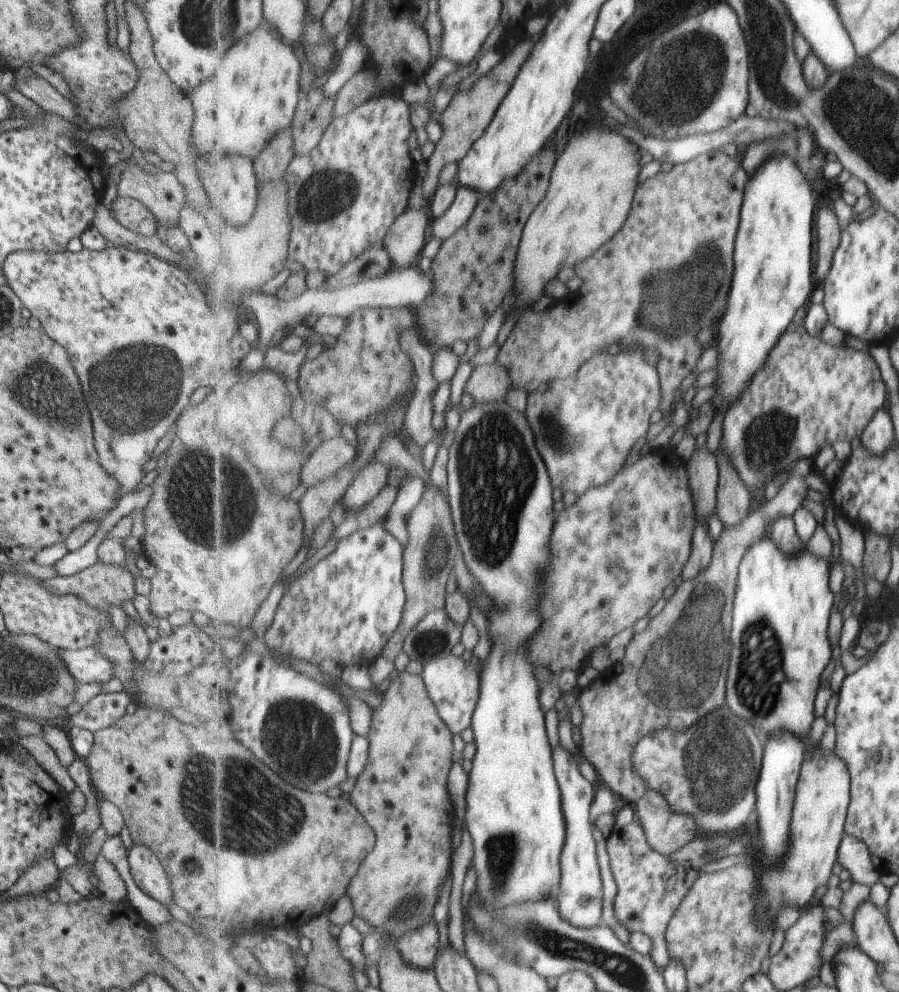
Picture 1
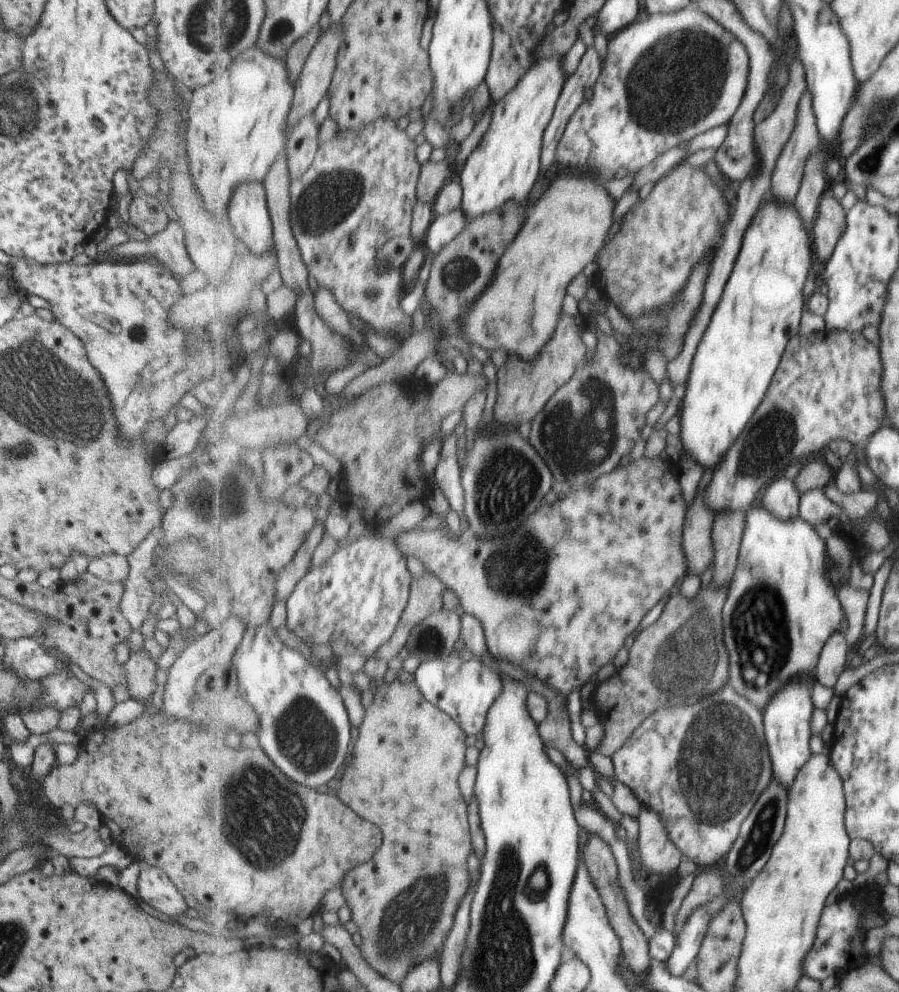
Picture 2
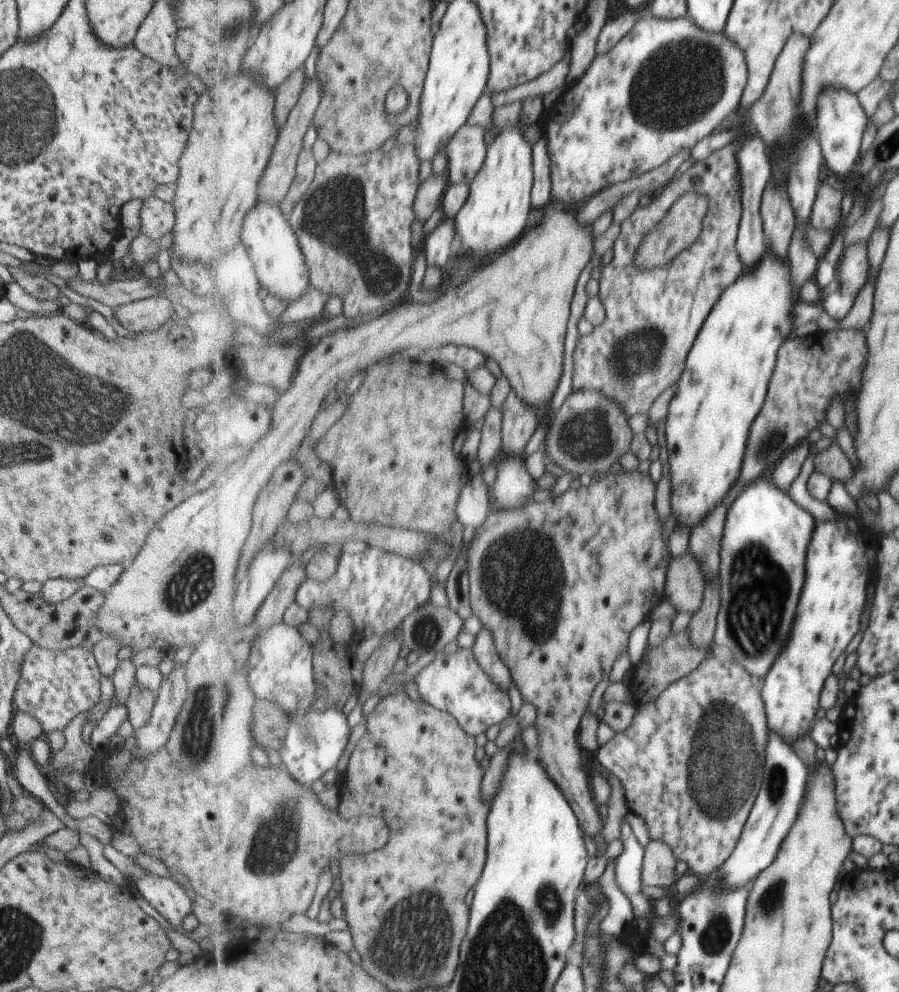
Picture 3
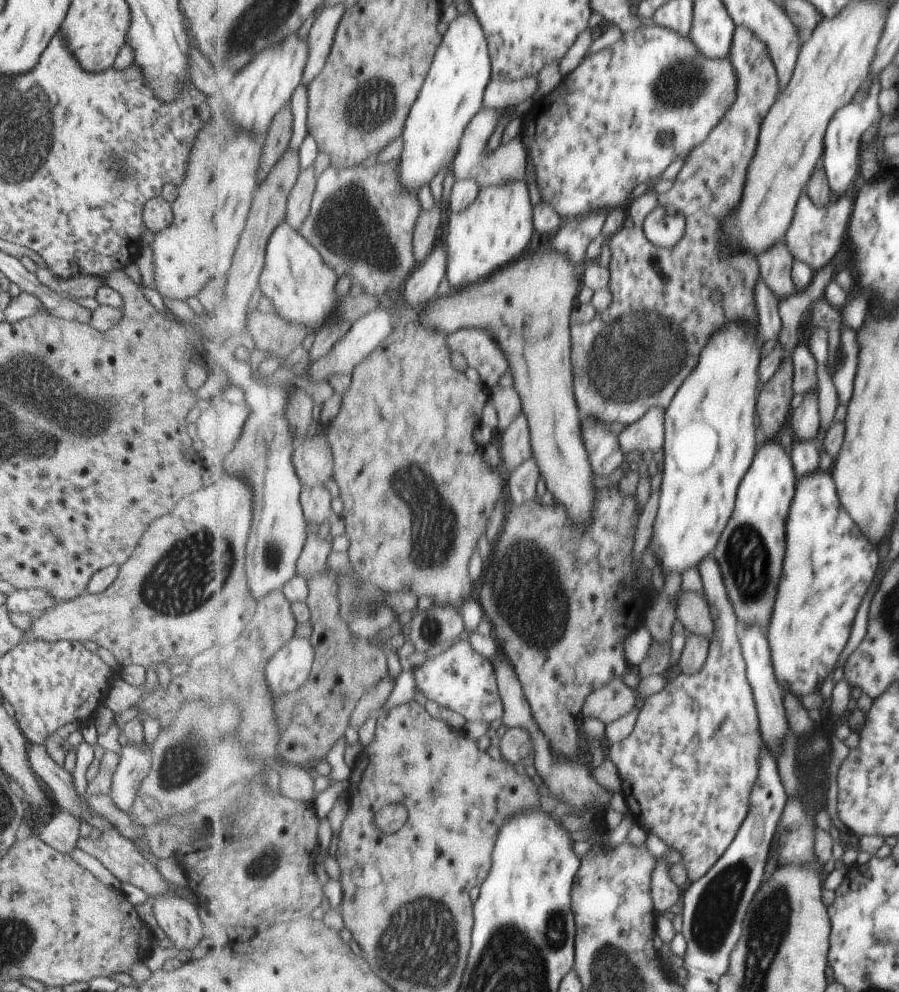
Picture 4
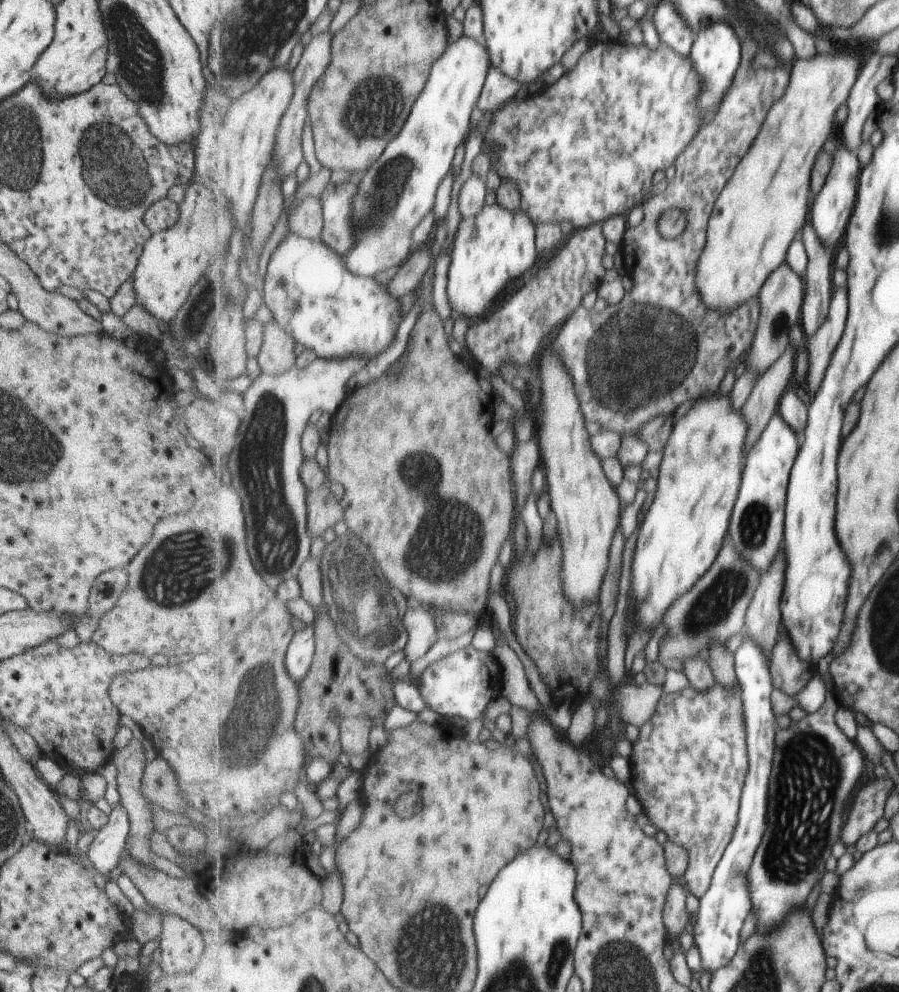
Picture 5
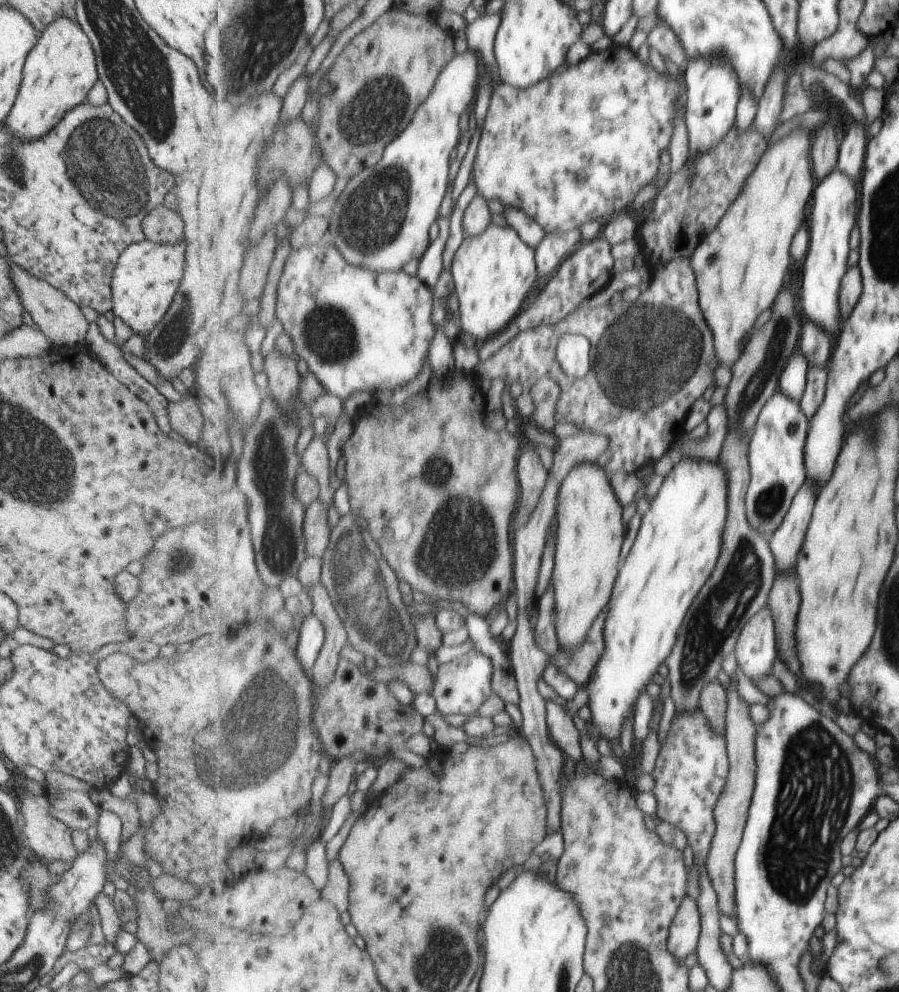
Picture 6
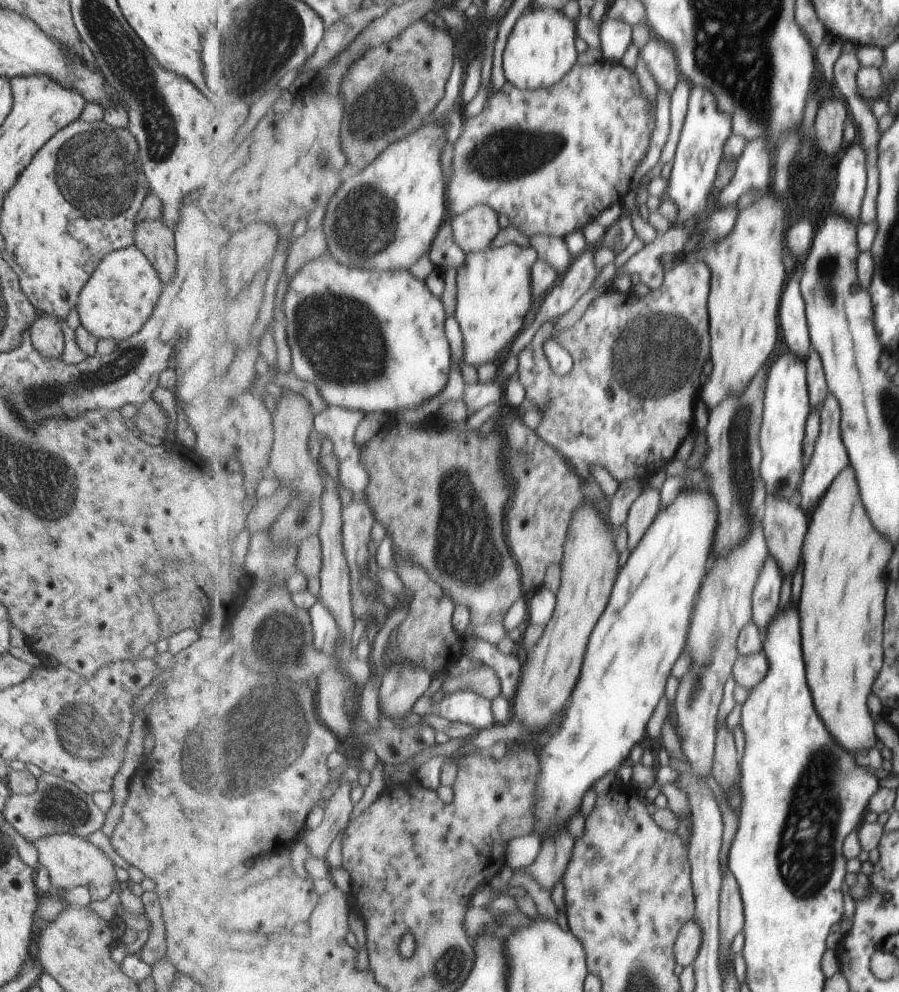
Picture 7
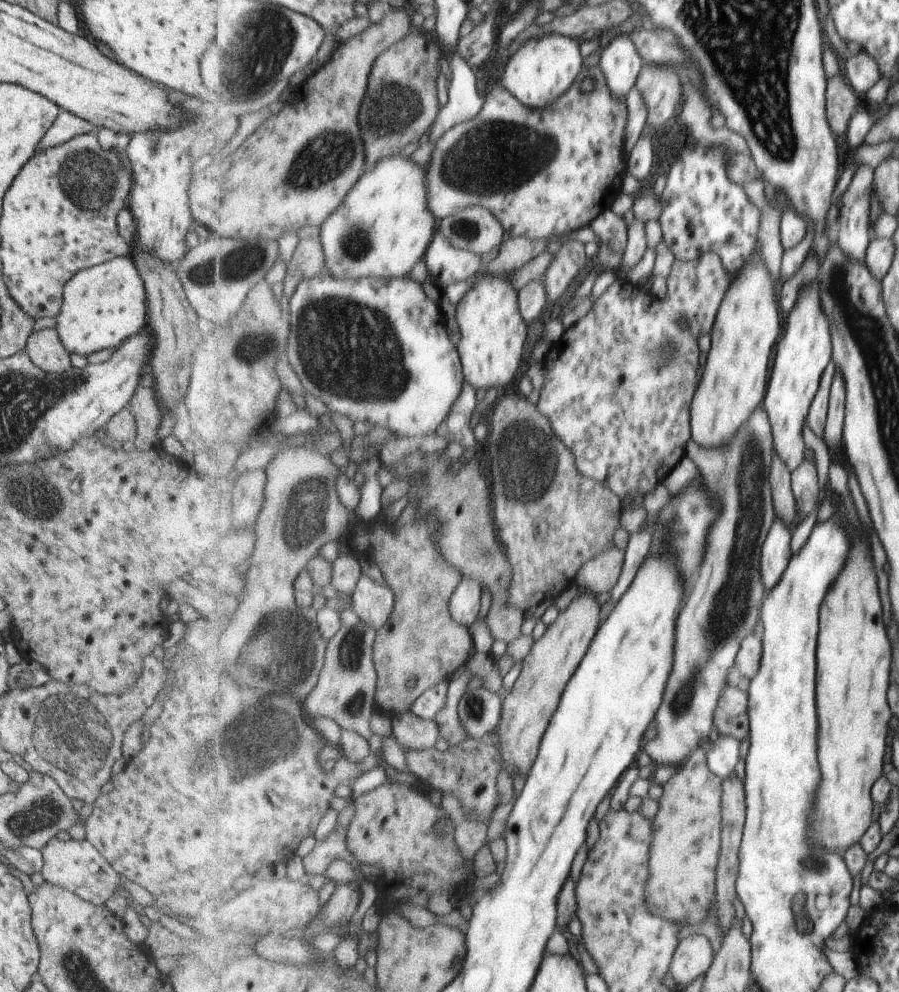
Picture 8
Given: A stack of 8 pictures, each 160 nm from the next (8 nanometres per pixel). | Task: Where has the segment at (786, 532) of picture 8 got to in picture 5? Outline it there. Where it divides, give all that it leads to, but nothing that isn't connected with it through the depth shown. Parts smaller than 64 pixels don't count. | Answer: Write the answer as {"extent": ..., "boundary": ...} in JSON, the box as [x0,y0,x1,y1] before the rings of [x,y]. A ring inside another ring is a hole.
{"extent":[692,635,778,974],"boundary":[[[748,635],[743,637],[743,642],[734,653],[734,657],[738,682],[742,686],[742,697],[744,698],[750,769],[740,802],[740,816],[736,833],[720,864],[717,865],[712,885],[707,893],[700,896],[699,908],[695,912],[696,919],[692,930],[693,942],[700,952],[702,970],[707,970],[712,974],[727,966],[736,957],[742,943],[743,922],[754,909],[748,872],[768,829],[770,784],[778,730],[776,714],[772,707],[772,695],[775,688],[771,661],[766,659],[763,649]]]}

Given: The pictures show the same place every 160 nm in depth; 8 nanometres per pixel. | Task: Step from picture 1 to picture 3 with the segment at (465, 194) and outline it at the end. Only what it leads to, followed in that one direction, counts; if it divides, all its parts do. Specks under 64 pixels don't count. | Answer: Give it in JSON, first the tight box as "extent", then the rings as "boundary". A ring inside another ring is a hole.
{"extent":[423,217,458,270],"boundary":[[[443,217],[431,234],[424,238],[423,250],[429,265],[444,270],[451,260],[451,246],[458,230],[454,219]]]}

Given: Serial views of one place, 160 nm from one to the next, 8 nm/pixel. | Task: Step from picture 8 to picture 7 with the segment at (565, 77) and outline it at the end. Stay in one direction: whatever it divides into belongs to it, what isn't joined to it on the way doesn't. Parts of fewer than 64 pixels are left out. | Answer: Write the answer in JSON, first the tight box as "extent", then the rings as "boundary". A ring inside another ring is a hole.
{"extent":[502,9,583,90],"boundary":[[[561,9],[524,11],[506,40],[502,56],[505,79],[521,90],[548,89],[555,85],[583,60],[576,47],[578,36],[576,20],[567,18]]]}

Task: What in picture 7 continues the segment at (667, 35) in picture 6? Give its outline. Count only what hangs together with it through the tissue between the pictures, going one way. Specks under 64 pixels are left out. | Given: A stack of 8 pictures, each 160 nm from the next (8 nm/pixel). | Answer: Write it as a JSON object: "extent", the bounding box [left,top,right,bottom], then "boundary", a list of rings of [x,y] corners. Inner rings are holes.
{"extent":[640,35,681,94],"boundary":[[[654,35],[640,55],[653,73],[657,84],[671,94],[681,78],[678,56],[673,45]]]}

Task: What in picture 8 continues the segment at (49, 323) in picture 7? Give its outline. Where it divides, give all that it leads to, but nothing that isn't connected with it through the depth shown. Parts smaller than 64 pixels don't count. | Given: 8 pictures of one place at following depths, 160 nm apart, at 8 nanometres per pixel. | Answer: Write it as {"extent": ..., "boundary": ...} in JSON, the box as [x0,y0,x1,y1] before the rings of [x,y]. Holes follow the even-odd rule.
{"extent":[23,328,71,374],"boundary":[[[53,328],[31,332],[26,338],[23,351],[33,365],[47,374],[64,373],[71,366],[69,354]]]}

